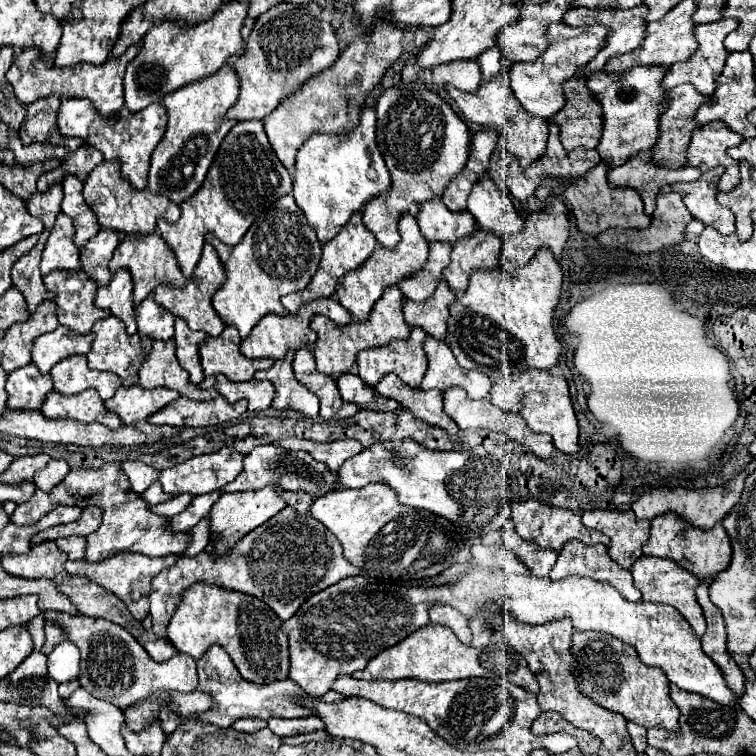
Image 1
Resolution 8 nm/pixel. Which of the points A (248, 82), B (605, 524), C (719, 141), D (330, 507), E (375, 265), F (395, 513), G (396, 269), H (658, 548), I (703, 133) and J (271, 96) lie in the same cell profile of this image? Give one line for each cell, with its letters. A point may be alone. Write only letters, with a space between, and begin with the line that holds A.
A J
B
C I
D F
E G
H

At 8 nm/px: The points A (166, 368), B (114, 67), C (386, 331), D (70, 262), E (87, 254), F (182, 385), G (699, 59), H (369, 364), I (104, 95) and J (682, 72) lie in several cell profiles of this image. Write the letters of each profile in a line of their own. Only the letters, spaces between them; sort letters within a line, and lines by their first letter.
A F
B I
C
D
E
G J
H

